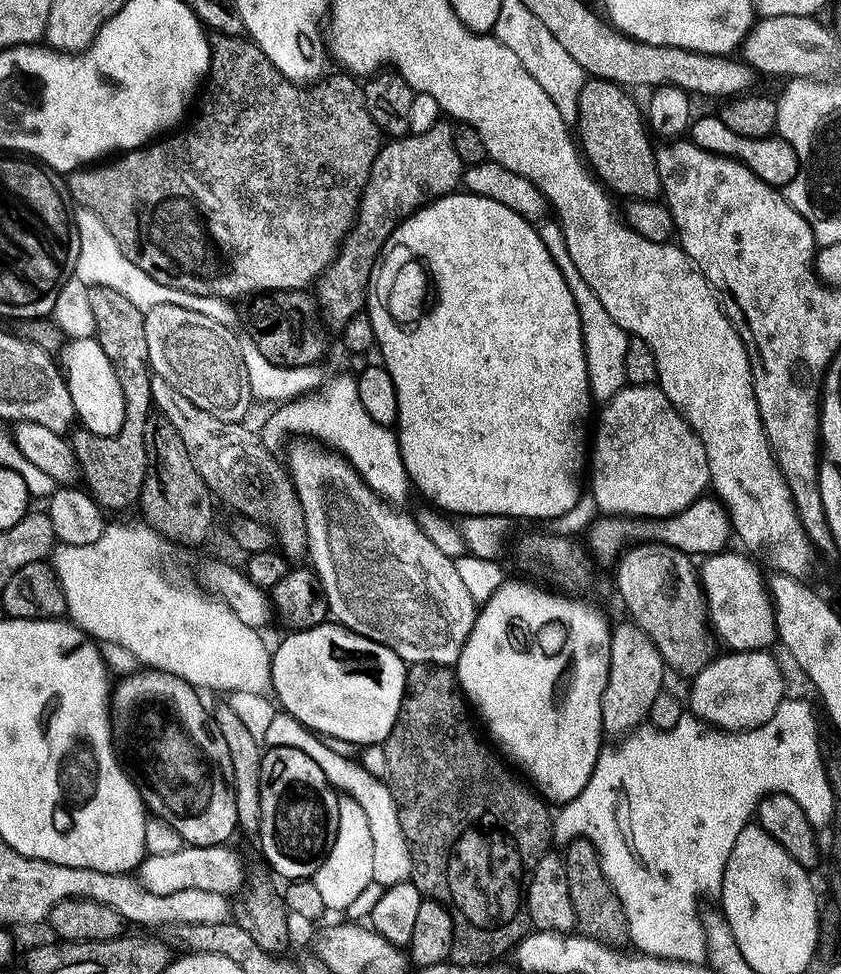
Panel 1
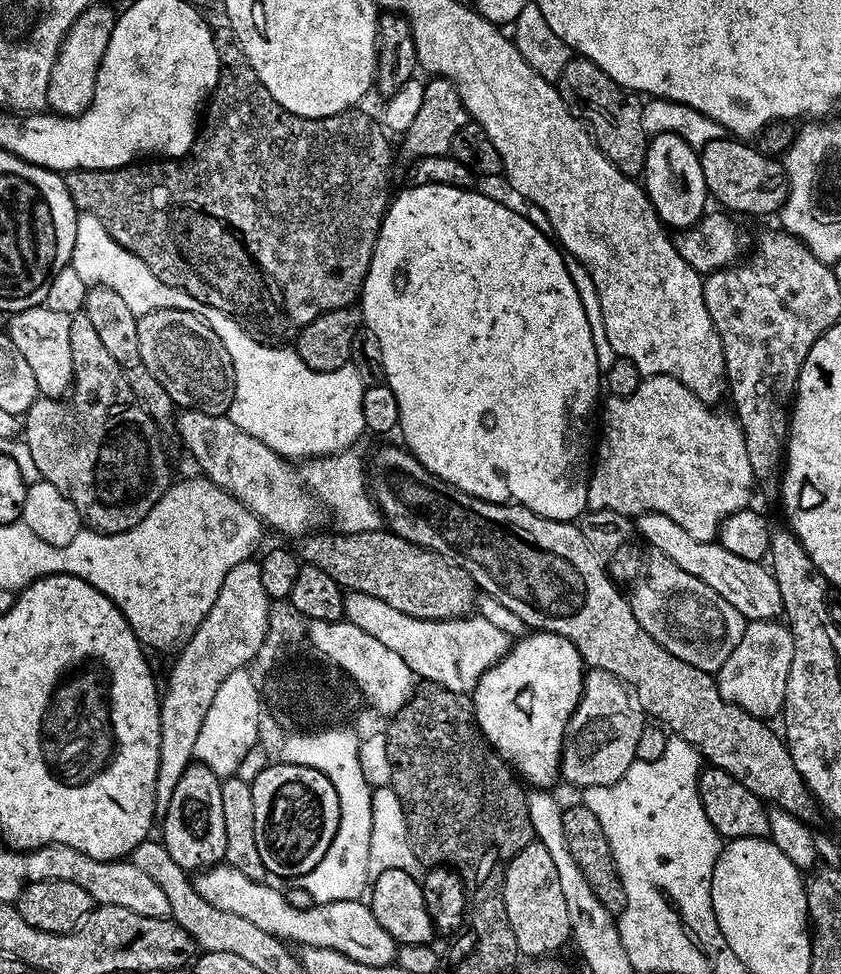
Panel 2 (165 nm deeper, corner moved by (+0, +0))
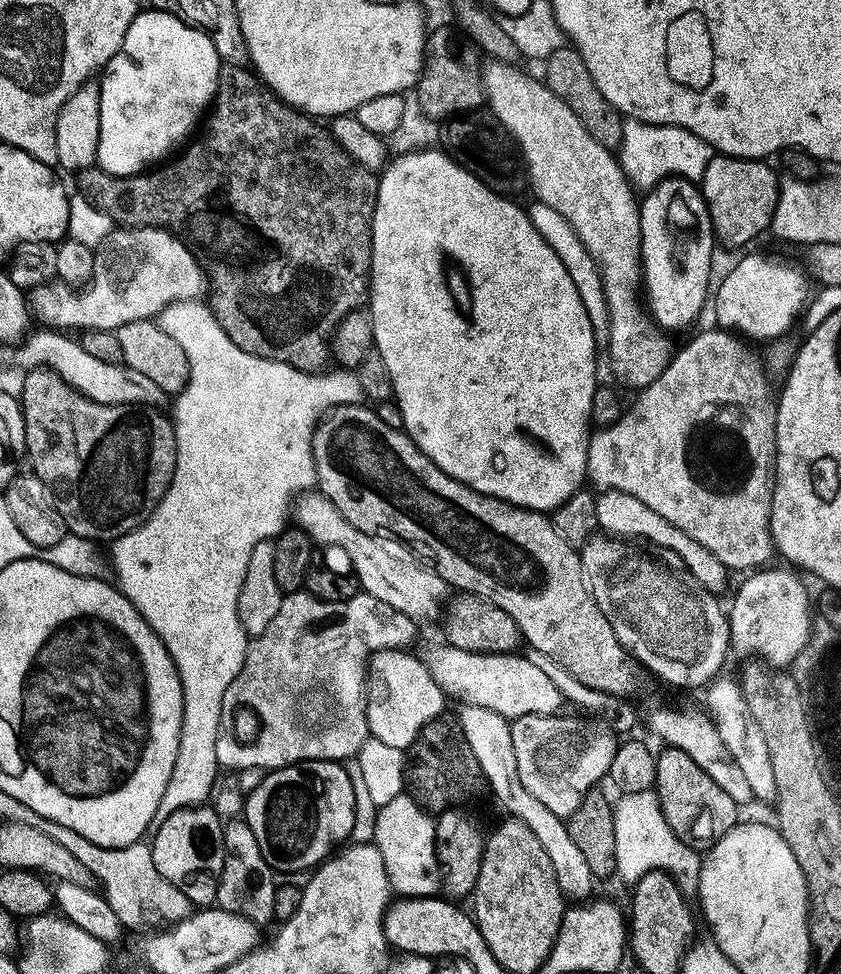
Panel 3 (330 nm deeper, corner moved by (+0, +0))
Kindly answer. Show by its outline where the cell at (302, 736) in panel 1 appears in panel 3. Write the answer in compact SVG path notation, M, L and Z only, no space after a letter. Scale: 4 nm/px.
M401 794L379 805L372 840L382 854L388 883L397 897L434 896L441 891L441 869L435 854L436 821L411 795Z

